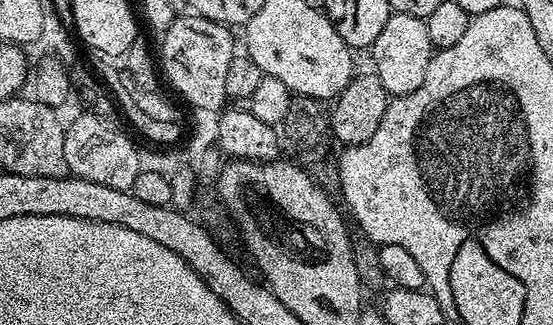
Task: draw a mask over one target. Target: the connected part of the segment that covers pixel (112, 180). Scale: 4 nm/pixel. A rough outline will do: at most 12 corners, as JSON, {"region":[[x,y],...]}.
{"region":[[84,111],[64,130],[73,177],[132,190],[136,145]]}

